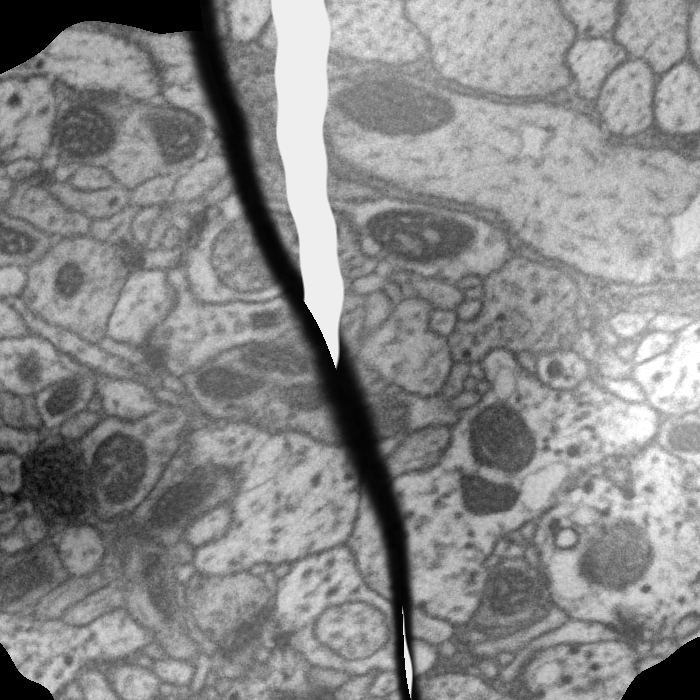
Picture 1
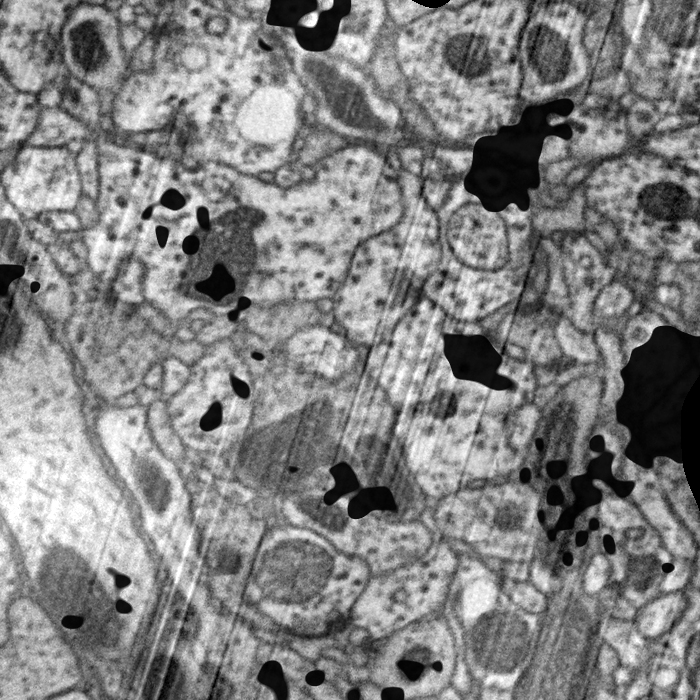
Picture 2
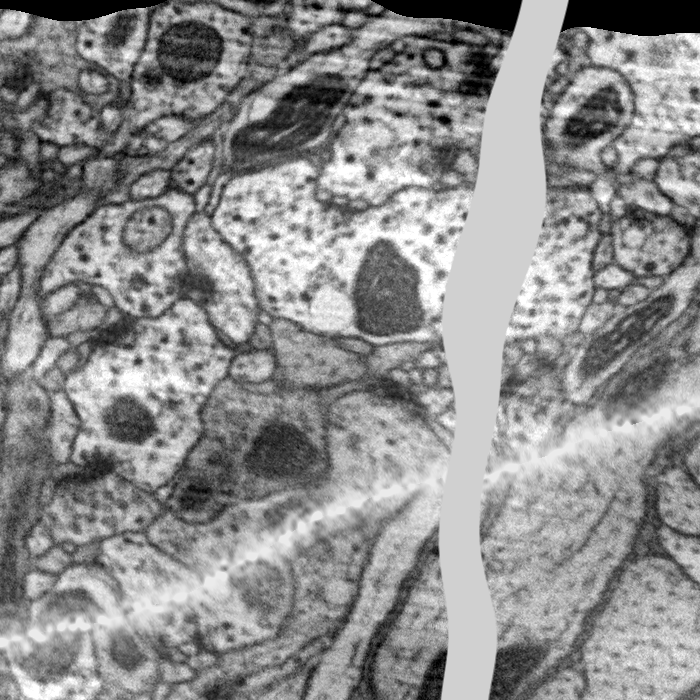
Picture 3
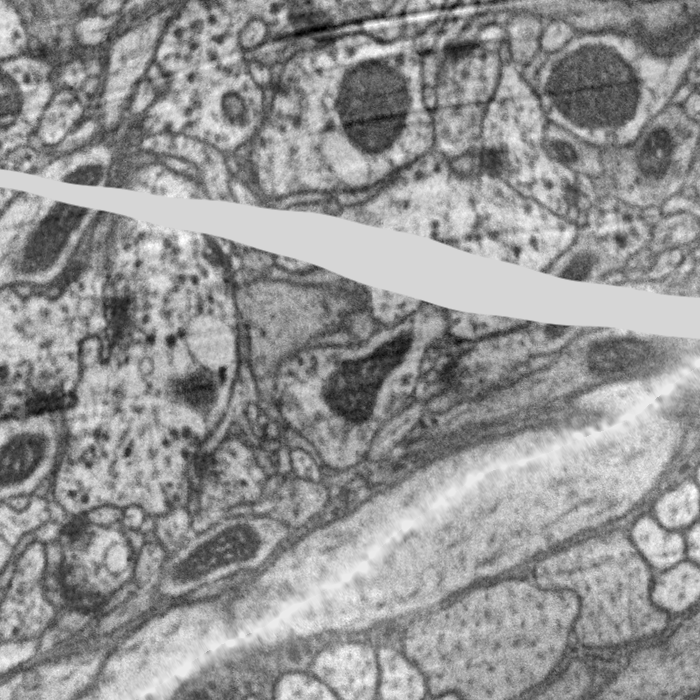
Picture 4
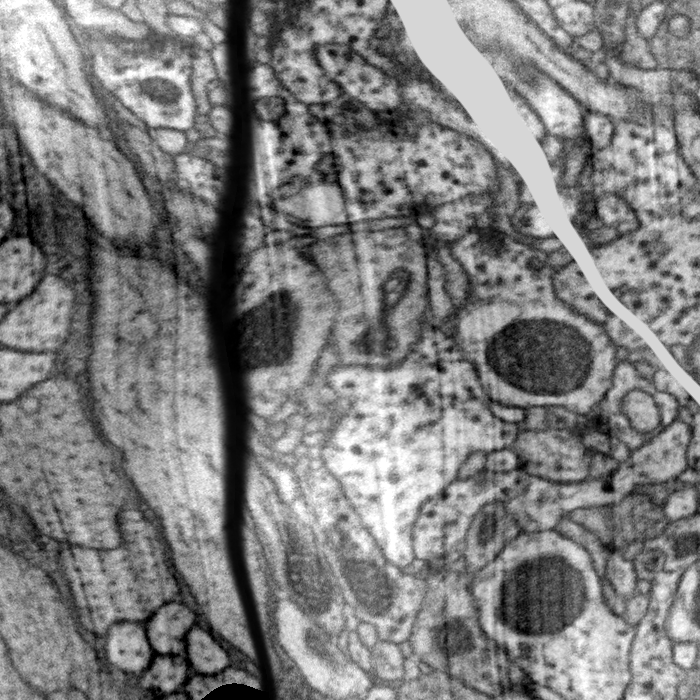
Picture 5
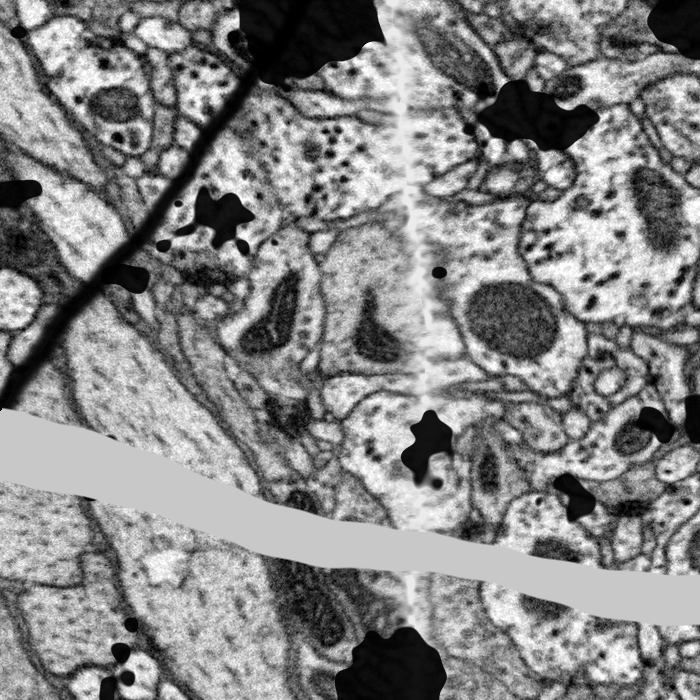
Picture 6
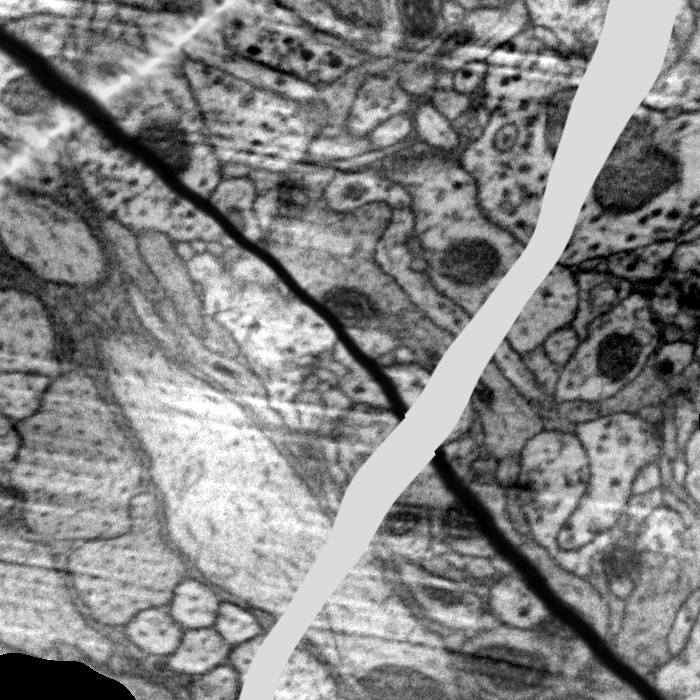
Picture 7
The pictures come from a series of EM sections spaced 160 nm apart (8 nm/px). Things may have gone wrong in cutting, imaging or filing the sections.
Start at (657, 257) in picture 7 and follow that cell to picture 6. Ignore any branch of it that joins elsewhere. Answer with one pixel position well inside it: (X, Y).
(667, 369)

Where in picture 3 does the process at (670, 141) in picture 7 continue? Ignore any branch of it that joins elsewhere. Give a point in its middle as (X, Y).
(93, 251)

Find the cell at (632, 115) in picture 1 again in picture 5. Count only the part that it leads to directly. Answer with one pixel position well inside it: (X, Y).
(42, 322)

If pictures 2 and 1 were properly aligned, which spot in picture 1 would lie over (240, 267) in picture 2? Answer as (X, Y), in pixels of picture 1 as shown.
(475, 451)

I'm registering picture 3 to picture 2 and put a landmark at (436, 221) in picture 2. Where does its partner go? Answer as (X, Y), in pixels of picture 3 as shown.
(191, 221)

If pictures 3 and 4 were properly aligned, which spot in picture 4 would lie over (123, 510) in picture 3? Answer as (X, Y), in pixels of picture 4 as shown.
(460, 115)

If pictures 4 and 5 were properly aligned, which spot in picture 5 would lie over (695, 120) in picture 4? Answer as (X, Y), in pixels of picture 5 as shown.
(494, 691)

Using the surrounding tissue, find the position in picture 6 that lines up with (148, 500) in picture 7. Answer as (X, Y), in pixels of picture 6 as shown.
(114, 561)

